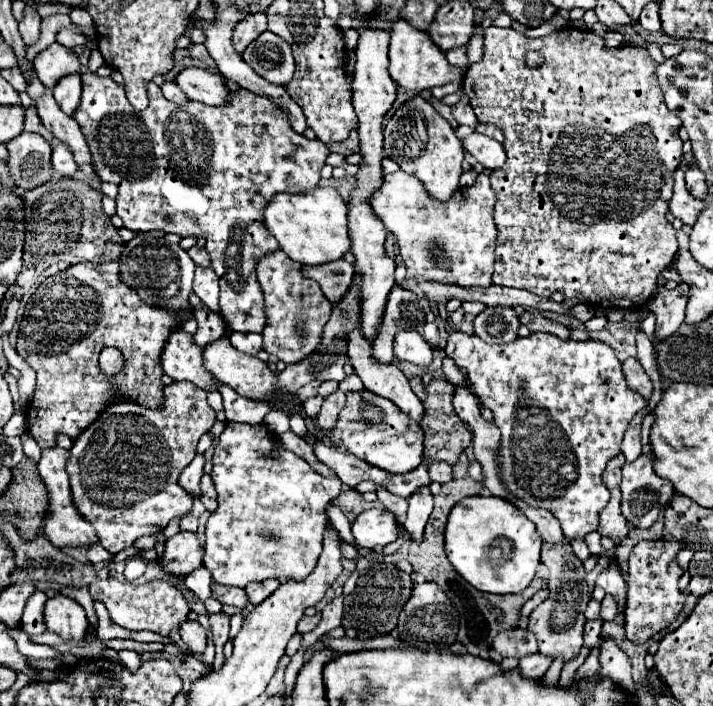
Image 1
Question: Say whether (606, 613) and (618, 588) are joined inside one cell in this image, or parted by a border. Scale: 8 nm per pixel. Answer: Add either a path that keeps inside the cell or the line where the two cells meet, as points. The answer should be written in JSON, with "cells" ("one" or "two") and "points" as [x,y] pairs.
{"cells":"two","points":[[607,594],[612,594],[613,598],[617,601],[617,606],[619,607],[619,619]]}

